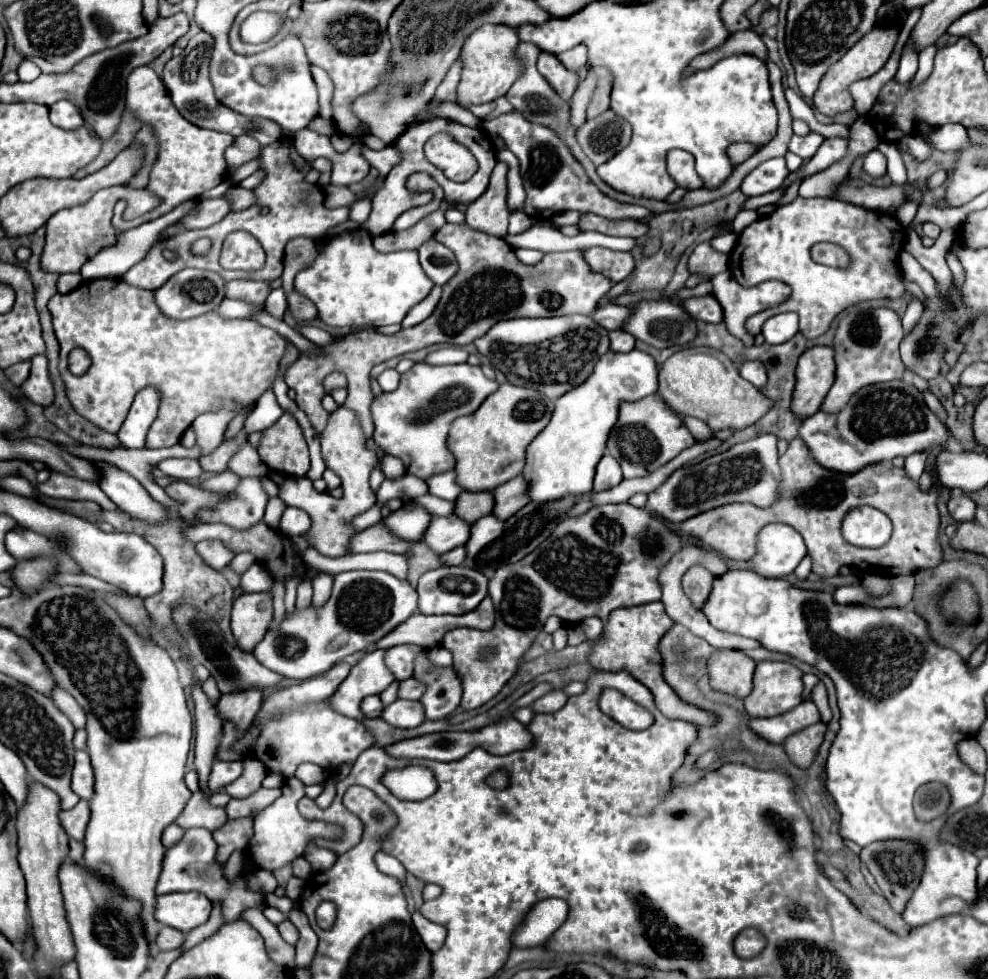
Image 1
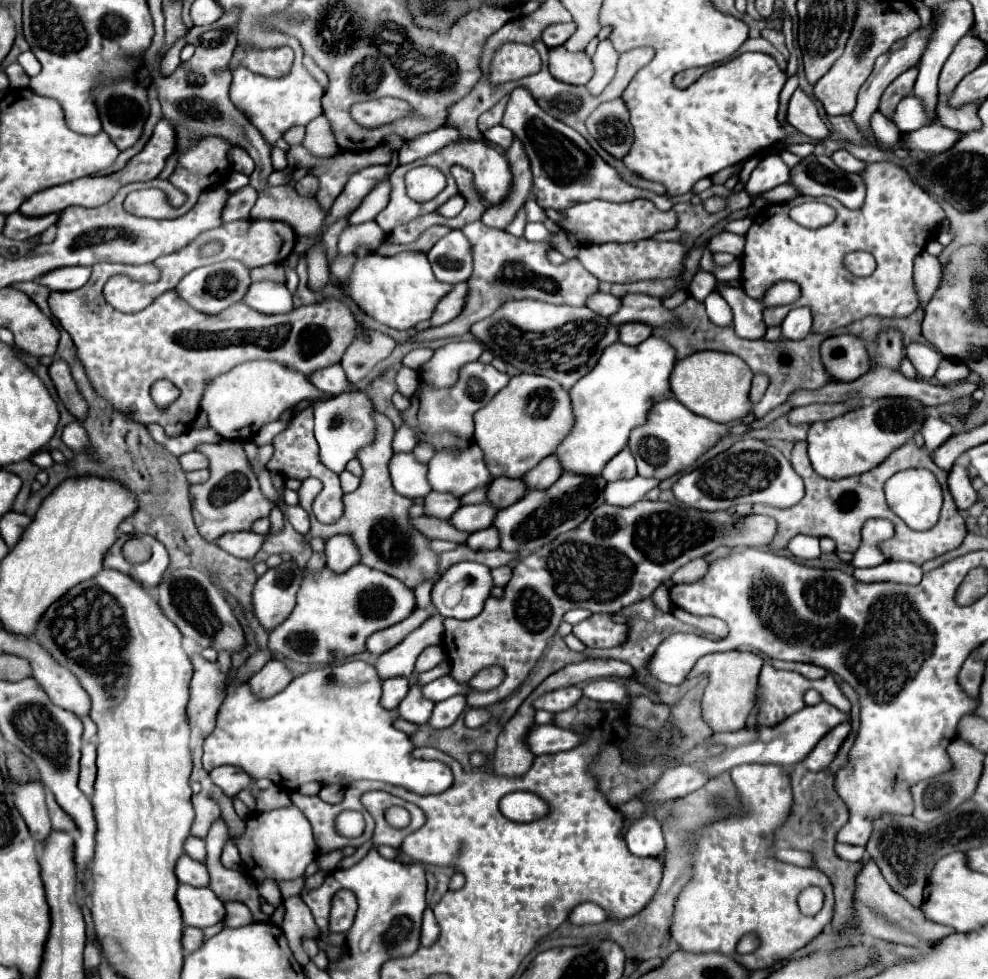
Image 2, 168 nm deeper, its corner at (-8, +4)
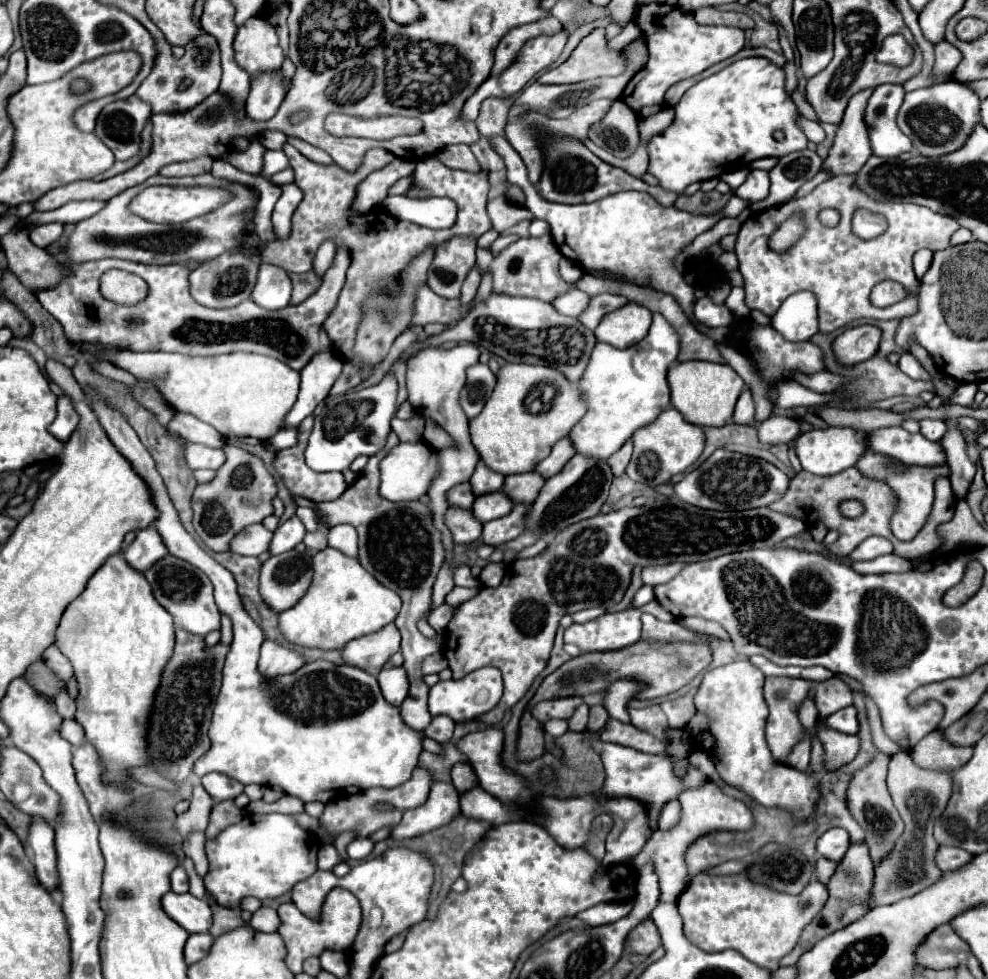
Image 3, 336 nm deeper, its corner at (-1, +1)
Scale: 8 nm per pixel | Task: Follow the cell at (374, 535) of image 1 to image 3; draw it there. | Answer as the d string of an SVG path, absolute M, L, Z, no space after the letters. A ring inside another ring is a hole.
M449 508L445 512L445 526L451 530L455 544L473 544L481 536L481 522L469 510Z

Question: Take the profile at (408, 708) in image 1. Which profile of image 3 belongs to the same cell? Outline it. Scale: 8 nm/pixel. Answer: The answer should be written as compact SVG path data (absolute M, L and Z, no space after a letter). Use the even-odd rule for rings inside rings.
M395 432L389 434L385 450L373 454L365 466L365 470L357 476L357 480L341 494L341 498L333 502L315 504L317 522L321 530L333 528L333 524L351 524L359 534L359 564L373 574L383 586L395 590L401 600L401 612L395 618L395 626L401 630L401 652L403 652L403 668L409 676L409 694L405 702L399 706L401 718L413 730L423 730L431 722L431 714L427 708L427 692L429 686L423 682L421 660L427 654L439 652L437 638L425 638L417 630L417 620L429 612L431 588L437 578L437 572L443 564L443 544L441 534L431 522L429 506L423 502L389 502L379 494L379 462L385 458L389 448L397 446L399 438Z

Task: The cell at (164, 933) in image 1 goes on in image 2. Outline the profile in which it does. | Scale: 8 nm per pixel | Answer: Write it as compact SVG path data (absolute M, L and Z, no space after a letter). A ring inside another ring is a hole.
M186 927L184 929L184 937L182 937L182 947L186 953L192 953L196 949L200 949L204 943L204 931L196 929L196 927Z

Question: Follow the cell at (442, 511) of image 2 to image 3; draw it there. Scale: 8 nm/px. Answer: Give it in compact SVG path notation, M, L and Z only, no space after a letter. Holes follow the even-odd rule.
M465 482L465 484L457 484L453 486L449 492L447 492L447 502L449 506L453 508L463 508L463 510L469 510L473 506L473 500L475 496L471 494L471 486Z

